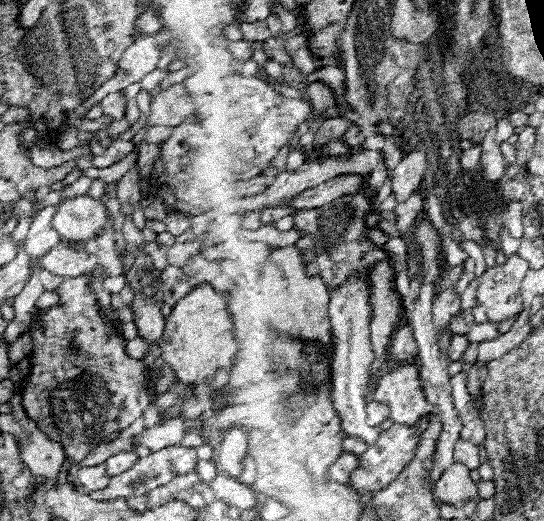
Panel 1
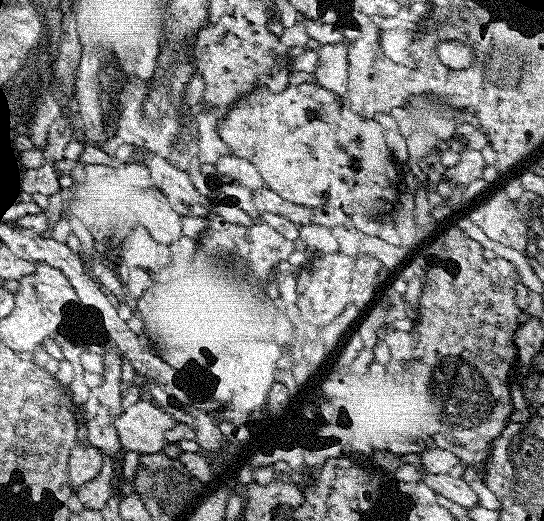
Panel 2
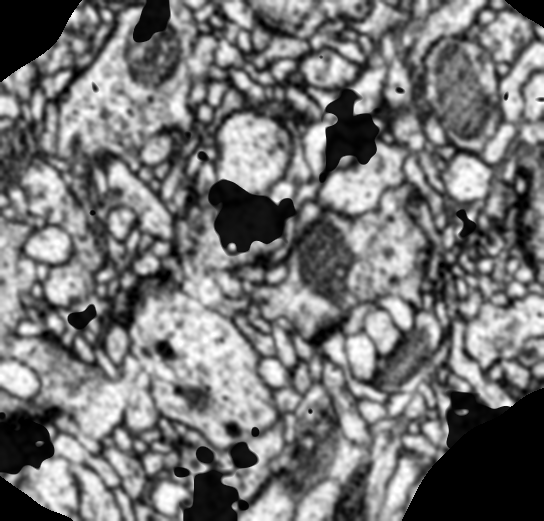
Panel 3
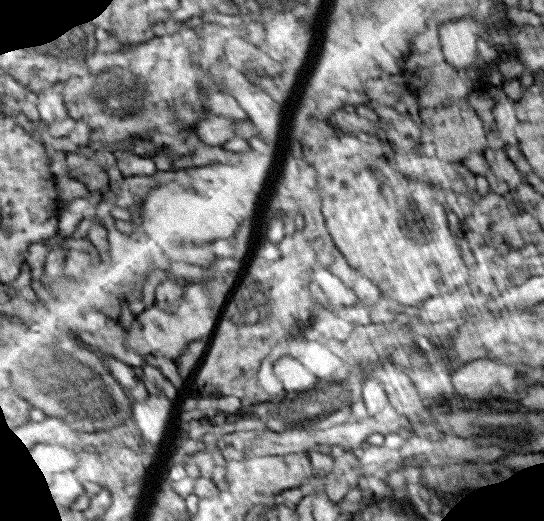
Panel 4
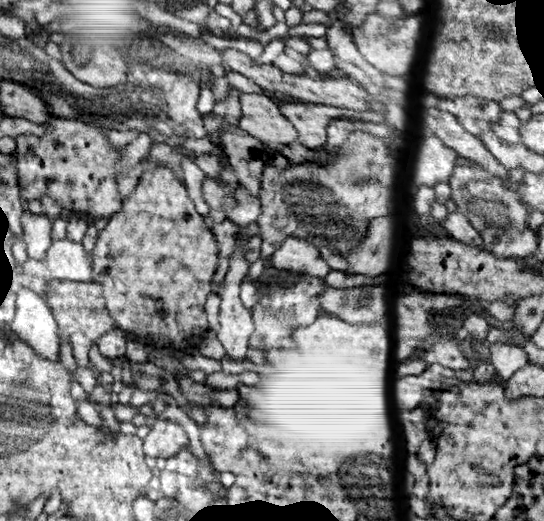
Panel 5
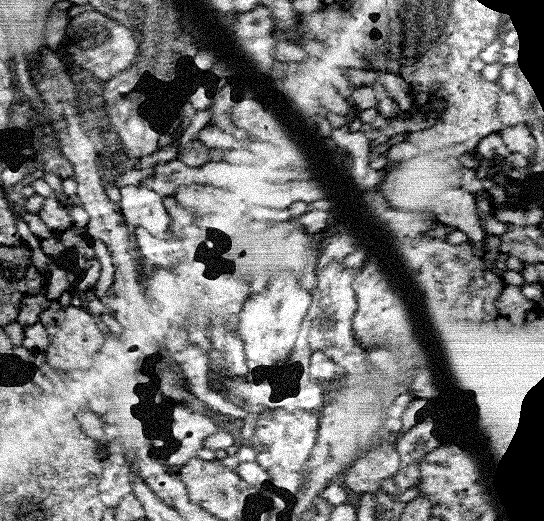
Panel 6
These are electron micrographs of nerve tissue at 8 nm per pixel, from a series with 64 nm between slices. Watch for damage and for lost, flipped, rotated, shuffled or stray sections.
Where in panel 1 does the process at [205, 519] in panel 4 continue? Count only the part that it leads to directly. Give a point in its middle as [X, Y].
[498, 288]

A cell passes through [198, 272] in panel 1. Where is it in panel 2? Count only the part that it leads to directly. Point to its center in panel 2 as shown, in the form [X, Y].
[326, 289]

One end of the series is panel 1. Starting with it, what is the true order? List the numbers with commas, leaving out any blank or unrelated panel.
1, 6, 5, 2, 3, 4

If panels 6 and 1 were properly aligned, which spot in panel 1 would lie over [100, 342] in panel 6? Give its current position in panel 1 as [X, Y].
[479, 299]

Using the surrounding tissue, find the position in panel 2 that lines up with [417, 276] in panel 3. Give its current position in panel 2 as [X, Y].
[146, 320]

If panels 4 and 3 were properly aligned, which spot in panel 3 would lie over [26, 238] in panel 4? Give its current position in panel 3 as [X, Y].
[322, 14]

